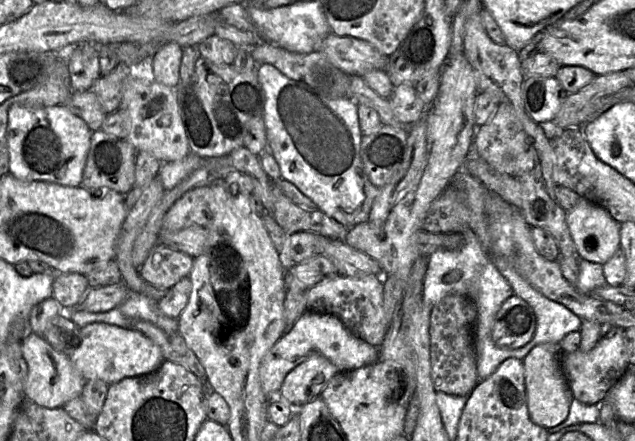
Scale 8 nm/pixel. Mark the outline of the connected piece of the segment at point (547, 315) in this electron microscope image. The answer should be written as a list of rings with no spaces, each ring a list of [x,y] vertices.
[[[515,276],[510,285],[513,294],[526,301],[536,316],[536,330],[532,339],[514,350],[514,358],[523,360],[524,353],[542,343],[559,343],[565,335],[579,331],[582,319],[563,304],[551,300],[527,281]]]

